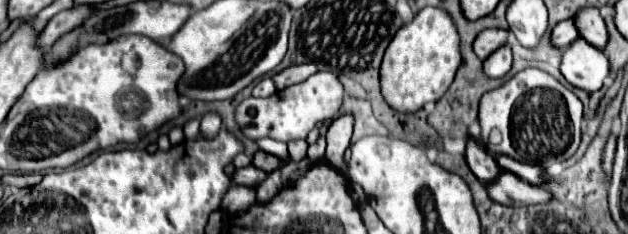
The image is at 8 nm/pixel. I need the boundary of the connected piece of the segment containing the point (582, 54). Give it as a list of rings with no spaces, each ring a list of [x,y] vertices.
[[[577,38],[563,54],[561,72],[571,86],[585,92],[597,92],[609,76],[609,60],[601,50],[589,46],[585,38]]]

